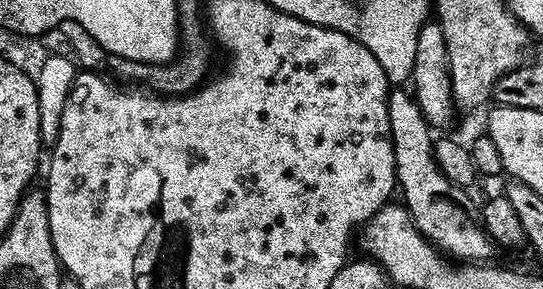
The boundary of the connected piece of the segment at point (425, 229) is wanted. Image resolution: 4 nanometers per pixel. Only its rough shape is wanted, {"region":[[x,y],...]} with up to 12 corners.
{"region":[[390,90],[399,195],[446,257],[495,251],[439,169],[434,132],[408,90]]}

